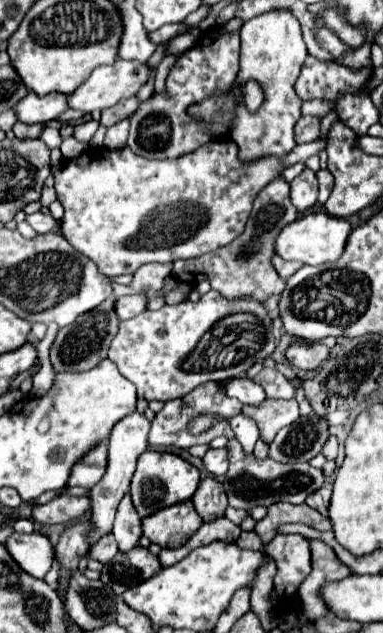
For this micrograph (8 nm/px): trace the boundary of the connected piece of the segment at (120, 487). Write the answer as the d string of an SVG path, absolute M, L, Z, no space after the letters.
M131 413L127 417L123 417L111 431L109 437L109 463L107 463L107 473L105 477L91 489L91 529L87 533L87 541L89 545L95 545L101 537L105 537L105 533L111 533L113 529L113 517L117 513L117 505L121 501L121 497L125 497L125 493L129 491L129 483L131 477L135 473L135 463L137 457L141 455L141 451L149 449L149 429L151 423L141 415L141 413Z

